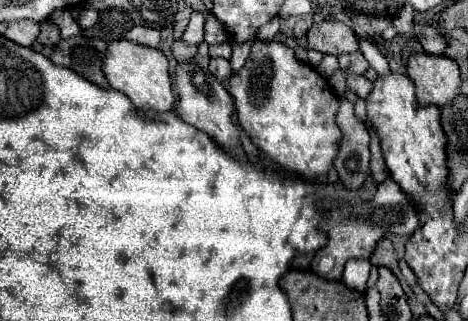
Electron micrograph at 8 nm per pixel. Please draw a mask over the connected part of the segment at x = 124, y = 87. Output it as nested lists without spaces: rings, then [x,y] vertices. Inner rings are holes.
[[[115,40],[107,48],[103,72],[111,84],[111,88],[125,92],[129,100],[141,112],[169,112],[173,108],[173,92],[169,78],[169,60],[157,48],[147,48],[141,44],[133,44],[129,40]]]

